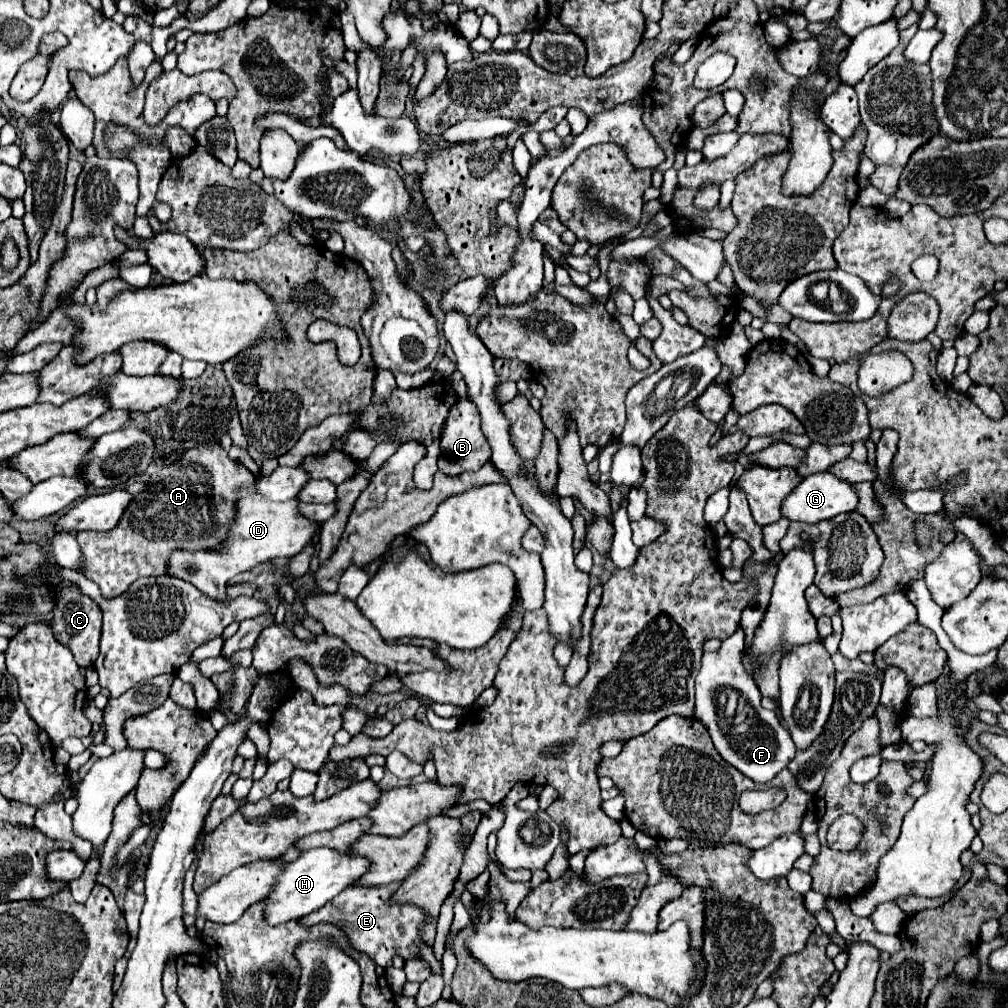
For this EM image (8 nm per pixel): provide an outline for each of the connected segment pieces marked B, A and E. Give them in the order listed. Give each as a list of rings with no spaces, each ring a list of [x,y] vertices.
[[[459,400],[453,406],[453,412],[449,414],[449,420],[445,422],[445,432],[441,436],[441,454],[439,454],[439,472],[447,476],[459,476],[461,472],[475,472],[489,460],[489,444],[485,444],[485,436],[481,436],[479,428],[479,416],[477,408],[473,408],[473,402]]]
[[[207,442],[185,450],[179,456],[175,468],[165,468],[165,476],[153,480],[153,484],[149,484],[147,490],[139,494],[139,502],[131,502],[125,508],[119,524],[113,530],[77,532],[77,542],[81,544],[85,556],[85,576],[101,588],[103,596],[119,596],[121,592],[125,592],[125,588],[129,588],[129,584],[133,584],[133,580],[141,576],[165,574],[165,564],[171,550],[201,550],[221,544],[221,540],[225,540],[229,520],[233,520],[235,498],[251,494],[235,492],[235,488],[241,484],[253,484],[253,480],[255,476],[243,464],[231,460],[219,442]]]
[[[397,882],[381,886],[381,888],[349,886],[339,896],[329,900],[329,904],[325,904],[325,908],[301,918],[299,922],[305,928],[311,928],[319,922],[339,926],[345,932],[345,936],[349,938],[351,946],[355,950],[371,956],[381,968],[391,966],[391,958],[395,954],[399,954],[399,956],[425,956],[425,960],[431,964],[433,974],[441,976],[441,964],[435,960],[433,950],[425,948],[419,940],[419,926],[423,924],[425,914],[419,908],[413,908],[407,904],[405,906],[399,906],[399,904],[391,906],[389,896],[393,896],[395,890],[397,890]]]

